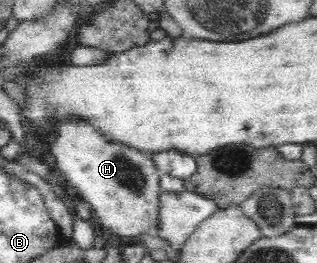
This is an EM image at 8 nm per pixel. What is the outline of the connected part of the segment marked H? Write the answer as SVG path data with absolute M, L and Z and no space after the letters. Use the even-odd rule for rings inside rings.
M81 119L65 121L57 132L51 147L57 168L82 196L82 200L89 202L90 212L95 215L99 228L127 238L158 234L163 189L154 161L135 149L109 143L95 127L83 123Z

